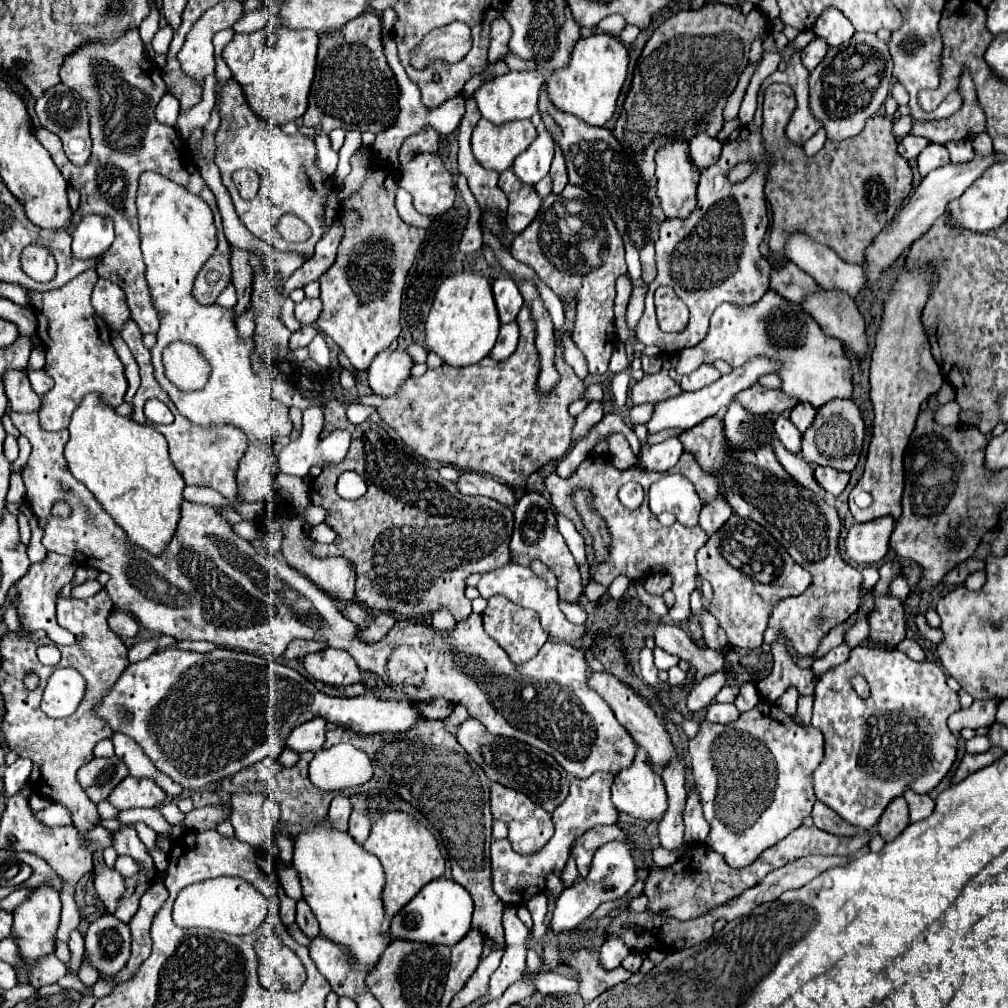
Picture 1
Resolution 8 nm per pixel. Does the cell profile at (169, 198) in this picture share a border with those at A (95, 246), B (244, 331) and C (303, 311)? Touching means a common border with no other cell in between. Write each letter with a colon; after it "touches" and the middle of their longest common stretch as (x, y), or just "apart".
A: apart
B: touches (237, 333)
C: apart

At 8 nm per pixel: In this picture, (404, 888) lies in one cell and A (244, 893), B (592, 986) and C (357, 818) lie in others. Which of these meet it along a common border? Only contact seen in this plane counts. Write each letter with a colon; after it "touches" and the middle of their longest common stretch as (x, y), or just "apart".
A: apart
B: apart
C: touches (369, 833)

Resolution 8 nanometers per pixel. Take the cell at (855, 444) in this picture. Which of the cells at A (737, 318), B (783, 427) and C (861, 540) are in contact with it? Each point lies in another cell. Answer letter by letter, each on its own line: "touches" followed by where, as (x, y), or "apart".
A: touches (833, 399)
B: touches (800, 441)
C: apart

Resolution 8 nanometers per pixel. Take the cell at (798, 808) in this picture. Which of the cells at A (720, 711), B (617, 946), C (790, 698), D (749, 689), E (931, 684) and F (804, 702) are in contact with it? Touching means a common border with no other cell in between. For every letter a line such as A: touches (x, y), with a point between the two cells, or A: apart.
A: touches (718, 722)
B: apart
C: touches (784, 712)
D: touches (752, 708)
E: touches (821, 759)
F: touches (802, 724)

